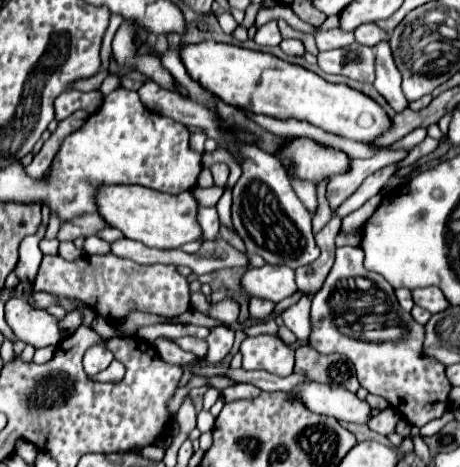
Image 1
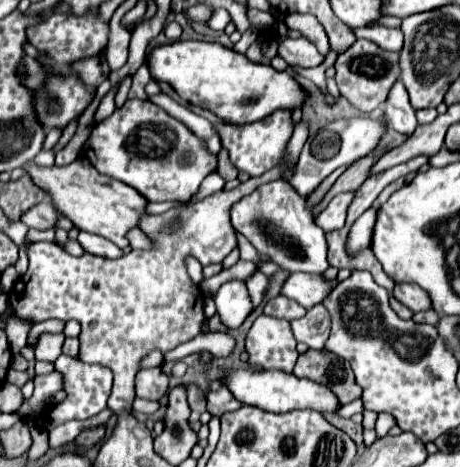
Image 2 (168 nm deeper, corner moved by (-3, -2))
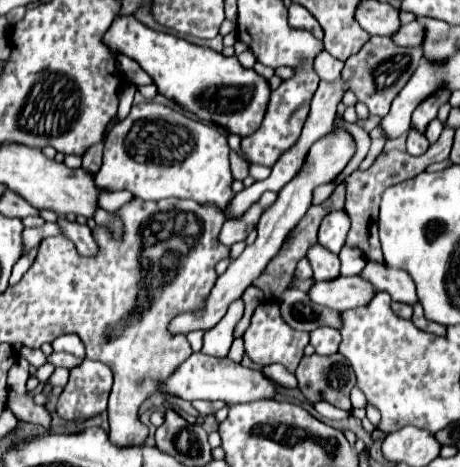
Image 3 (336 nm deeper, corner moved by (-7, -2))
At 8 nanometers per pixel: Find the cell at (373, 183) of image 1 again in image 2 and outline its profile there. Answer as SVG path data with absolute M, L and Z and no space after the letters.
M343 193L331 199L331 203L327 205L327 209L315 219L315 223L325 231L337 231L345 225L345 215L347 215L347 207L351 203L351 195L353 193Z

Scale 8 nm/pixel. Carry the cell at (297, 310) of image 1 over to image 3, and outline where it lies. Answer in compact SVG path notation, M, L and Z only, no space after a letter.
M319 327L309 333L309 343L315 347L315 353L319 355L337 353L339 341L341 341L341 333L333 327Z

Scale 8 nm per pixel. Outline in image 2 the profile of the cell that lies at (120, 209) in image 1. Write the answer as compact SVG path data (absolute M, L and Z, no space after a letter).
M79 157L71 165L65 165L65 167L57 167L57 165L39 167L35 163L29 163L25 171L31 177L31 181L41 191L45 191L53 207L63 217L73 221L75 227L109 239L111 243L121 247L125 253L129 251L129 241L125 235L131 227L137 227L139 215L145 213L145 205L147 205L147 201L143 199L143 195L139 195L139 191L135 191L133 187L113 177L101 175L99 171L95 171L95 167L85 157Z

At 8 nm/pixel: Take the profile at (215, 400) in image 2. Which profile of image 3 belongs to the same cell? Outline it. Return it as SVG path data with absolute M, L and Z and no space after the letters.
M195 401L193 407L195 407L201 415L211 415L211 413L223 409L225 403L219 403L219 401Z

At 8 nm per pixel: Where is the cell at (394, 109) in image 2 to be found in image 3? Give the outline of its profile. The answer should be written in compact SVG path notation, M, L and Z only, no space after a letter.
M415 127L409 129L407 135L407 153L409 155L423 155L429 147L429 141L425 135L419 135L419 131L415 131Z

